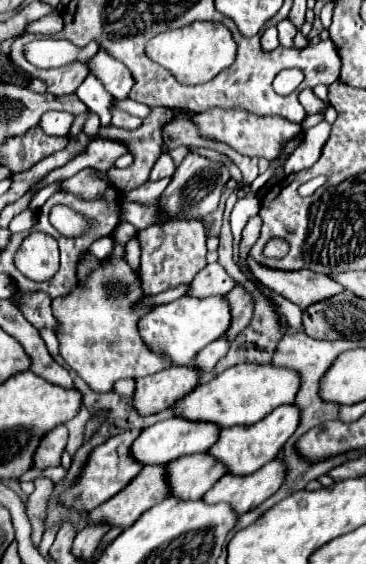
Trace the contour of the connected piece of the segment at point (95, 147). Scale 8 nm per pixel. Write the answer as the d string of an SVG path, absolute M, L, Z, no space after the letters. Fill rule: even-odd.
M92 140L86 148L86 154L80 154L76 158L72 158L68 164L64 164L62 168L52 170L42 182L36 184L36 188L32 188L30 192L36 192L52 182L56 182L58 178L70 178L76 172L84 170L84 168L96 168L100 172L108 172L114 166L114 160L122 154L126 154L128 150L124 148L124 144L120 142L112 142L112 140Z

